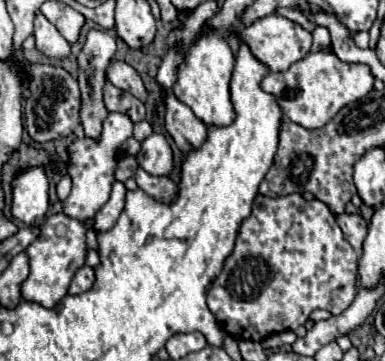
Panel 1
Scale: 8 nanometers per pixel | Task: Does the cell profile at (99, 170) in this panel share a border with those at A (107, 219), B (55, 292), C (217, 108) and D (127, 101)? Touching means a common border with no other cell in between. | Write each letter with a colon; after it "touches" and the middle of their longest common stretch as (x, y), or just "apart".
A: touches (106, 201)
B: touches (72, 217)
C: apart
D: touches (123, 113)

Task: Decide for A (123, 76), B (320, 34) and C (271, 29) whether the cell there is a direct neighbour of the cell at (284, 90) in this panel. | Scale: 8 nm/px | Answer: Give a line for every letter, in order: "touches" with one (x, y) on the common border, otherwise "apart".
A: apart
B: touches (321, 49)
C: touches (290, 65)

